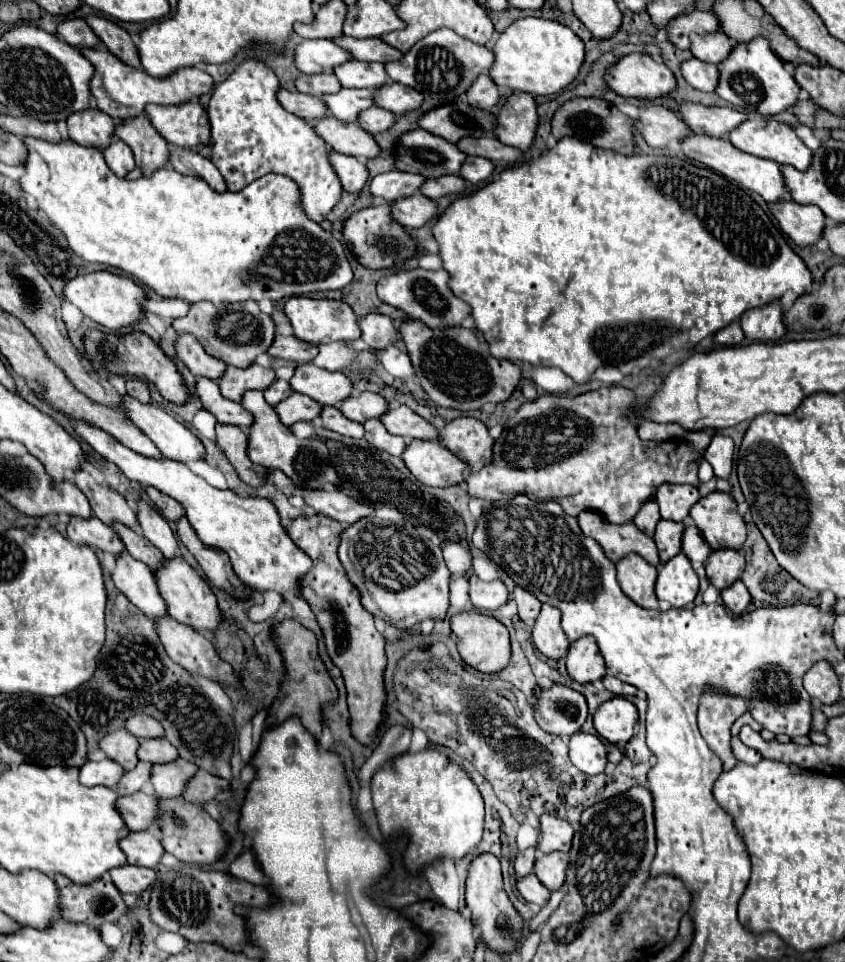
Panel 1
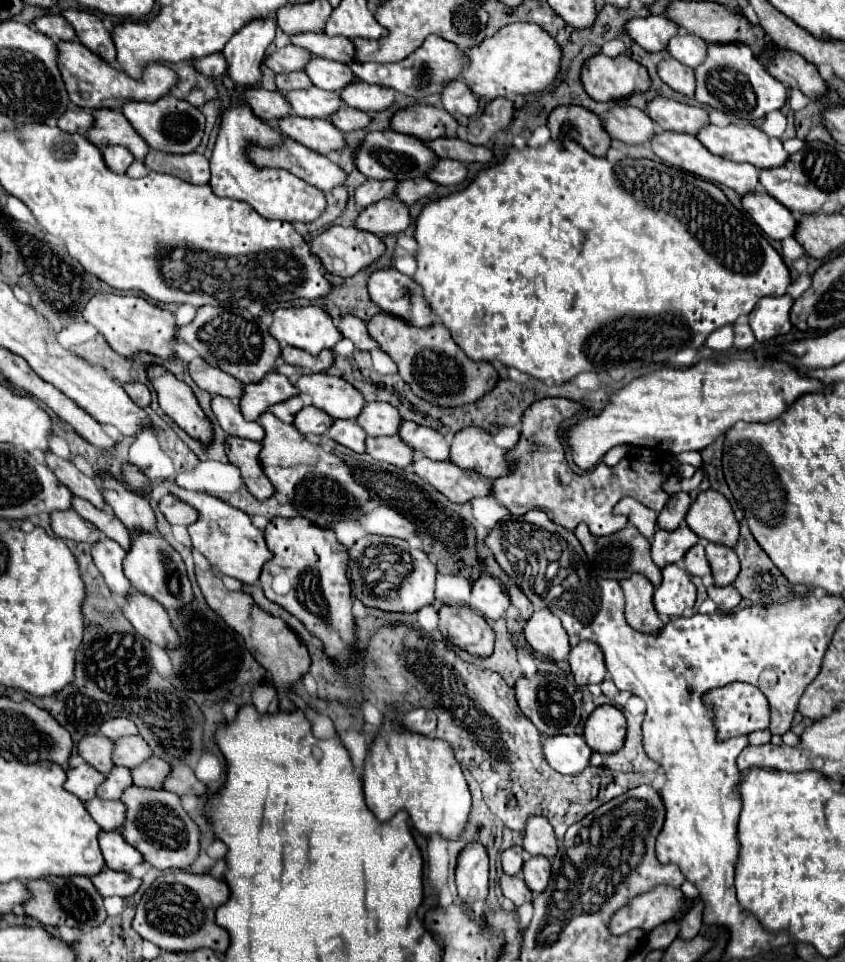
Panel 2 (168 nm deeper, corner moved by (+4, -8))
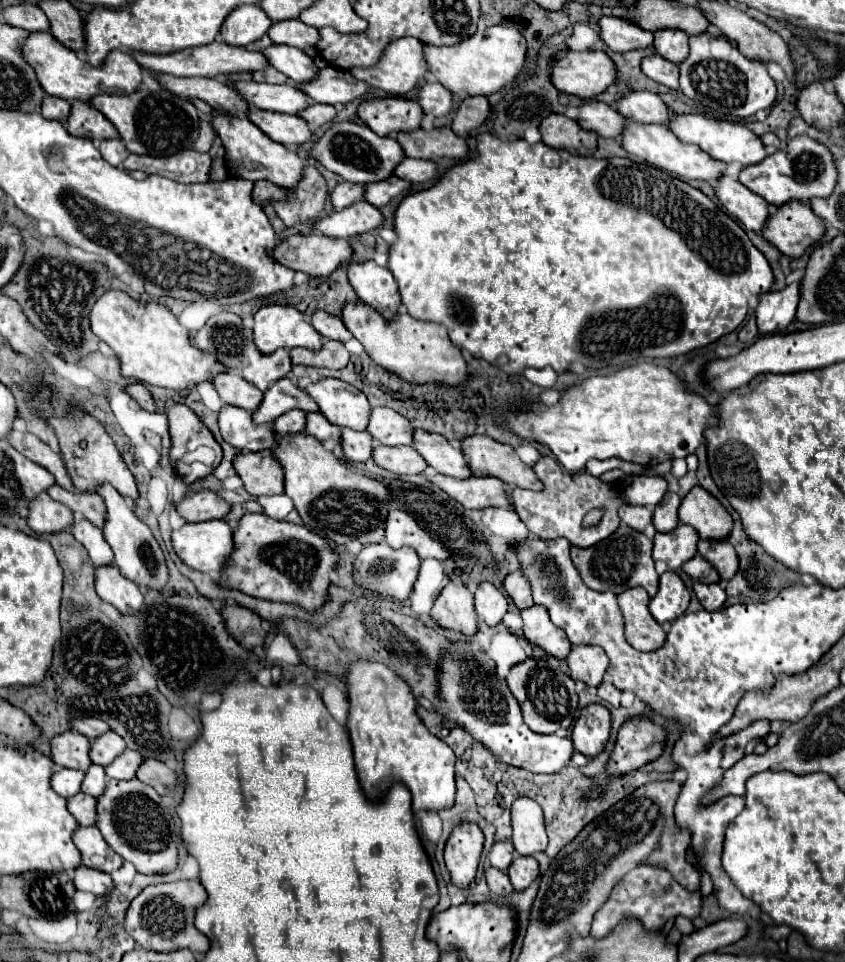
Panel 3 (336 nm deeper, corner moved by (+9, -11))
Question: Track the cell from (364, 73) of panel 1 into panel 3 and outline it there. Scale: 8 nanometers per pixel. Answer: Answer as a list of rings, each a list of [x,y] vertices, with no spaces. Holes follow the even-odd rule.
[[[273,44],[271,48],[263,50],[269,64],[283,72],[287,78],[291,78],[295,84],[307,84],[319,76],[319,68],[315,66],[313,58],[305,54],[303,50],[291,48],[291,46],[279,46]]]

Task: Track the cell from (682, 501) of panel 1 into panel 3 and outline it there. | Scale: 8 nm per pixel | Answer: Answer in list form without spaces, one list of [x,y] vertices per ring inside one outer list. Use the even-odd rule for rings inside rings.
[[[667,492],[667,496],[653,510],[653,526],[659,532],[671,532],[677,524],[677,510],[681,506],[681,498],[675,492]]]

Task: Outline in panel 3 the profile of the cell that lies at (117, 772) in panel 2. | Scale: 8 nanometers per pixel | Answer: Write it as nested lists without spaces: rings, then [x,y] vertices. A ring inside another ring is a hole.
[[[93,764],[93,766],[87,770],[87,774],[85,774],[81,792],[99,798],[99,796],[103,796],[105,788],[107,788],[107,774],[105,774],[105,768]]]

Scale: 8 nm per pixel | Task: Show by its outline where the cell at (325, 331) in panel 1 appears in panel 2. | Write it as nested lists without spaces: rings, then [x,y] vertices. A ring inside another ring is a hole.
[[[314,305],[276,309],[268,331],[282,345],[292,345],[312,355],[334,347],[342,339],[332,317]]]

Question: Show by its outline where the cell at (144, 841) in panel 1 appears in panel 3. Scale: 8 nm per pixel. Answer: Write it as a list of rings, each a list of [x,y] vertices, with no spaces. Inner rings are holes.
[[[97,826],[77,828],[77,832],[73,834],[73,840],[77,848],[81,850],[85,866],[107,872],[107,874],[123,866],[123,858],[117,852],[113,852],[113,848],[103,840]]]

